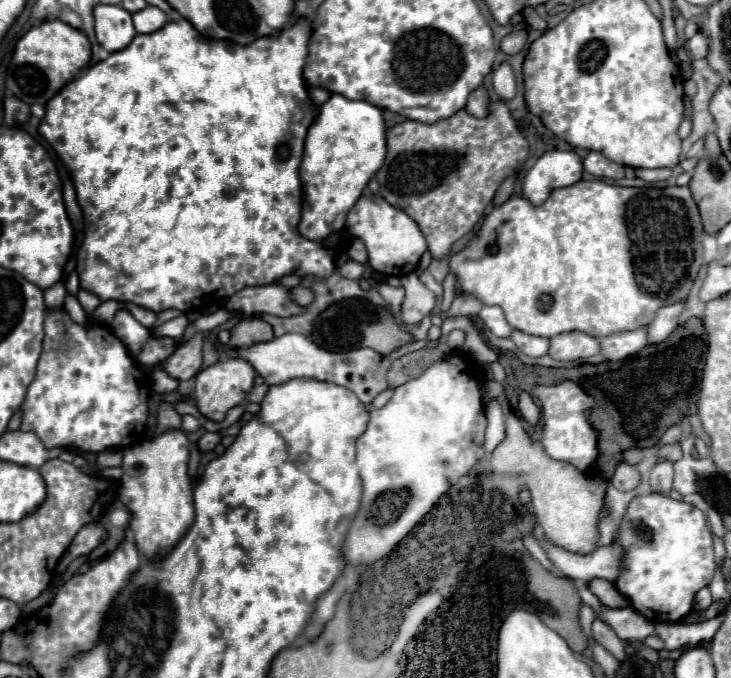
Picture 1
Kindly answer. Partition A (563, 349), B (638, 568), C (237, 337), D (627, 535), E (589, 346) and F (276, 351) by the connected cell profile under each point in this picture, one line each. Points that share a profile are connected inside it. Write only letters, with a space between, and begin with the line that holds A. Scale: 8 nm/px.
A E
B D
C
F

